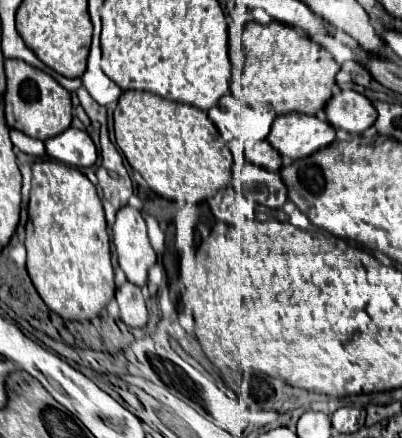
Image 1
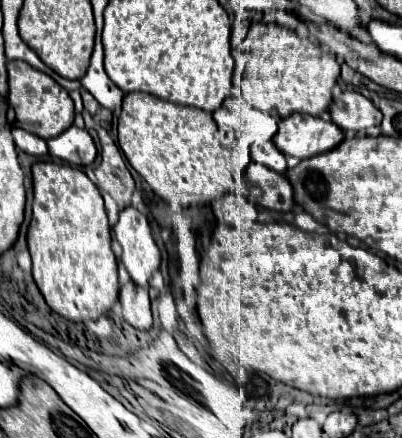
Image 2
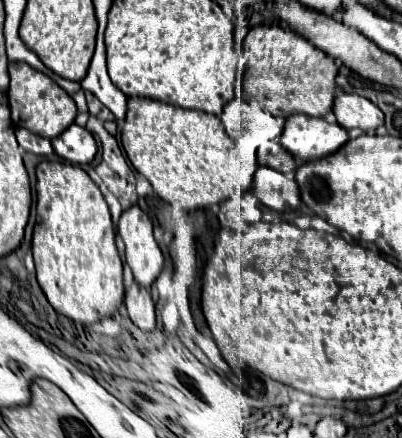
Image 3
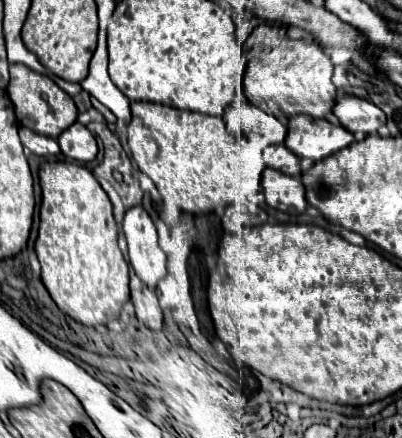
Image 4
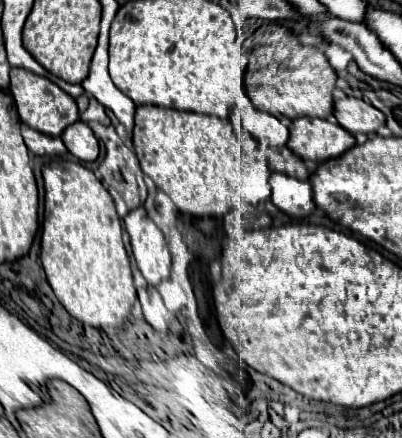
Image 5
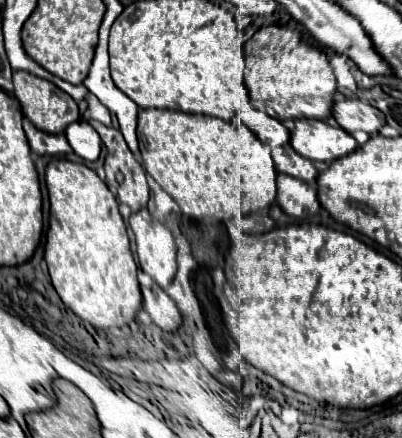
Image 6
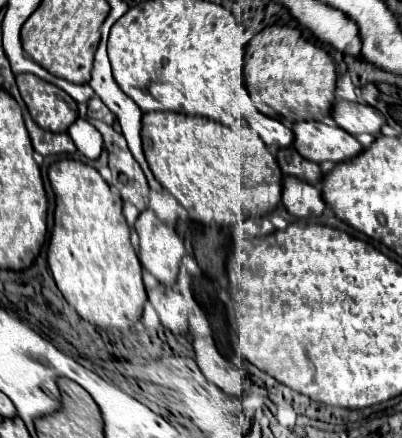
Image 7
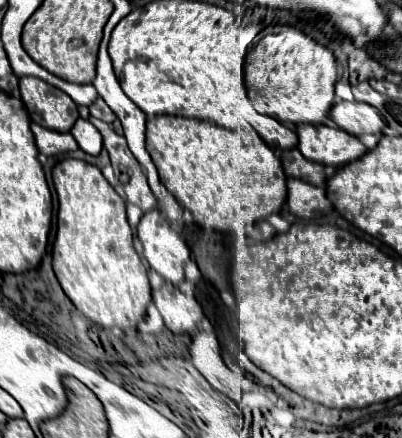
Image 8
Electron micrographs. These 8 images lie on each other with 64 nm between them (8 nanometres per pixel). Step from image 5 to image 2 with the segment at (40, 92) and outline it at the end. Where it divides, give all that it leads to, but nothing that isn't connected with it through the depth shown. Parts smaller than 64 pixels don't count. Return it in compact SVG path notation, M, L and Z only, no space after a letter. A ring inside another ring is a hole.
M12 60L12 62L8 62L8 84L10 84L8 122L14 128L28 130L28 132L48 140L48 138L62 134L68 126L72 126L74 102L72 102L70 94L60 84L56 84L48 74L32 68L26 62Z

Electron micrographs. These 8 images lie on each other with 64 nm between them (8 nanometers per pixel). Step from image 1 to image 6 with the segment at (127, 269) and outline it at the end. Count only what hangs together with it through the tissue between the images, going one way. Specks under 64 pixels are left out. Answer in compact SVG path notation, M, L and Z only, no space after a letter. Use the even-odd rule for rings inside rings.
M148 208L136 212L128 224L136 236L136 256L140 268L150 274L158 286L168 288L178 270L178 244L172 232L158 222Z

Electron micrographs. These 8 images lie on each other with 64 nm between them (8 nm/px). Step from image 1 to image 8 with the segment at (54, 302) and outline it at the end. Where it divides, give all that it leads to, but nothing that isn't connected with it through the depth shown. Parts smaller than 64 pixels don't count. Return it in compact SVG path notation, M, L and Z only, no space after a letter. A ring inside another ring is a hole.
M66 158L58 162L52 170L52 180L58 192L58 230L56 230L56 242L52 250L52 264L54 272L58 276L58 282L66 296L74 302L74 306L90 318L94 324L102 328L130 328L146 318L146 308L152 302L152 290L148 282L148 272L142 262L142 258L134 250L132 242L132 228L126 218L126 206L124 200L116 194L116 190L108 184L104 174L76 158Z

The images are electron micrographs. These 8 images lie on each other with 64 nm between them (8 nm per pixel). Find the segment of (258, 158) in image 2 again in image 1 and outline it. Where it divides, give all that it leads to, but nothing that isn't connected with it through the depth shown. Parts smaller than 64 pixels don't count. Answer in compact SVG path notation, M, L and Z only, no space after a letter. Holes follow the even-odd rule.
M262 140L256 144L252 142L250 146L246 144L244 154L246 154L246 162L250 162L250 164L268 168L272 172L280 172L280 168L282 168L282 156L268 144L268 140Z

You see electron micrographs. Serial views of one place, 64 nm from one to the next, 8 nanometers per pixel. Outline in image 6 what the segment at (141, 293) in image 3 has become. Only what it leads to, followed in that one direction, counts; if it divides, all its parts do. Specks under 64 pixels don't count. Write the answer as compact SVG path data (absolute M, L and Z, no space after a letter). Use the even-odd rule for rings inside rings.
M142 286L144 308L152 316L152 320L166 332L176 332L182 326L182 312L176 302L158 286Z

